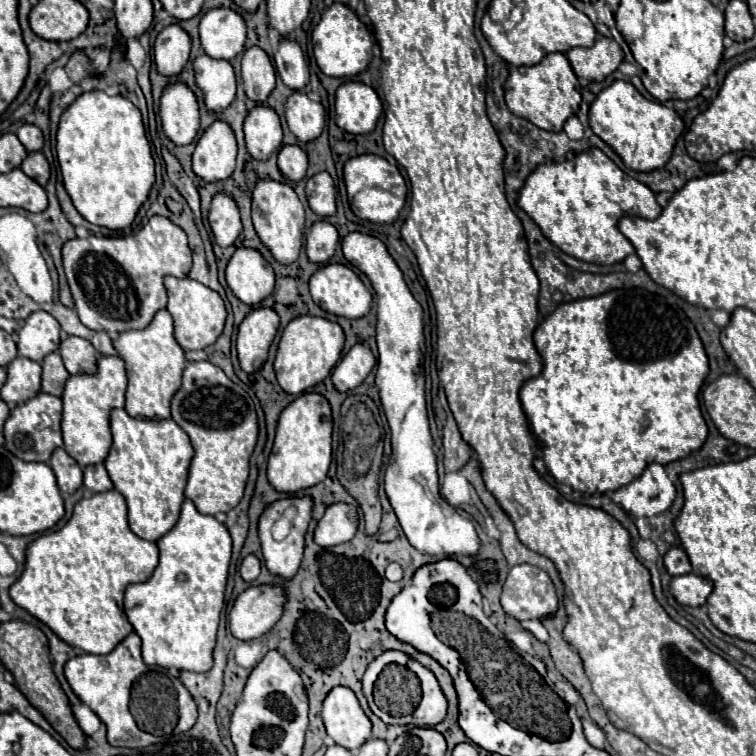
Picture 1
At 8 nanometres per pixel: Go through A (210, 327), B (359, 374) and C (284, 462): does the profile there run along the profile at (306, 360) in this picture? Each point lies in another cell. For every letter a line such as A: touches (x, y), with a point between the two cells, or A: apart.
A: apart
B: touches (335, 366)
C: touches (303, 392)

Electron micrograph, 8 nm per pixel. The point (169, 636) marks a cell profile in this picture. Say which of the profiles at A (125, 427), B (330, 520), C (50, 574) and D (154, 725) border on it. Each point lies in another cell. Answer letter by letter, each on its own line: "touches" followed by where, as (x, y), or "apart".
A: touches (175, 522)
B: apart
C: touches (136, 582)
D: touches (142, 657)

